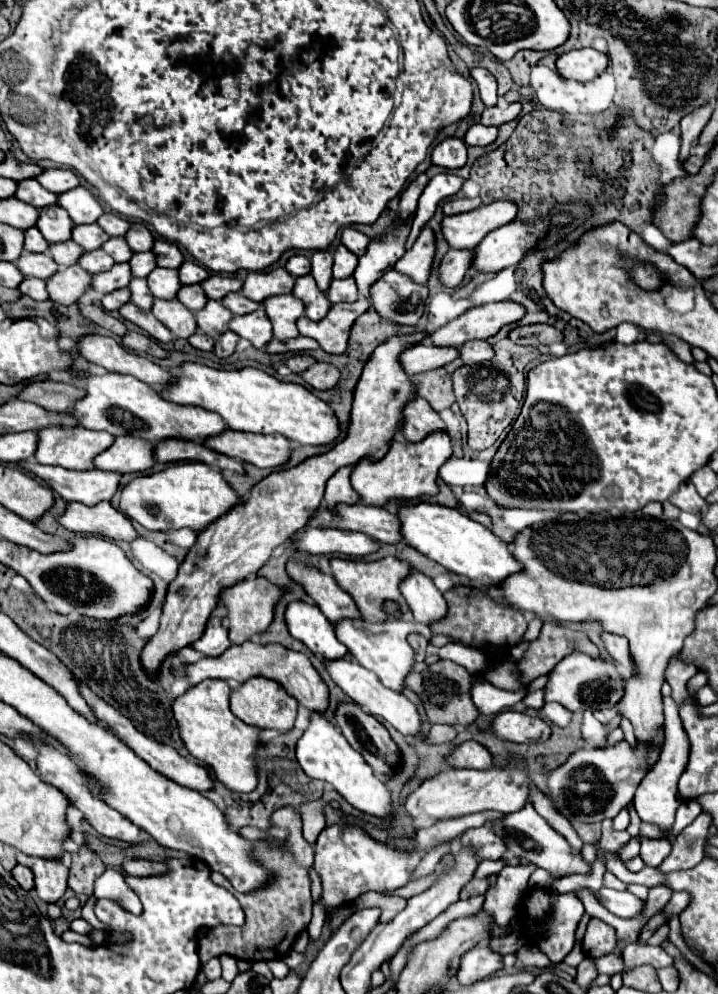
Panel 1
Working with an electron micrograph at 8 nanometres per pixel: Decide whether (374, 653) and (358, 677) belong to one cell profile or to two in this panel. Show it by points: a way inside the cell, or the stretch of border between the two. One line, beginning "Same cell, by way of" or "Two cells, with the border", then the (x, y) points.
Two cells, with the border (350, 656), (357, 660), (360, 666), (370, 670), (370, 672), (374, 672), (382, 681), (382, 684), (386, 685), (386, 688), (402, 693)

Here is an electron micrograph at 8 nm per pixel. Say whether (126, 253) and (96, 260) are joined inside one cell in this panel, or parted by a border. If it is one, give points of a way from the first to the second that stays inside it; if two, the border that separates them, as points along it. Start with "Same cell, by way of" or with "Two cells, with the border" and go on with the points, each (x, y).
Two cells, with the border (101, 249), (104, 250), (104, 252), (110, 254), (110, 256), (112, 256), (112, 258), (114, 259), (114, 262), (117, 263)

